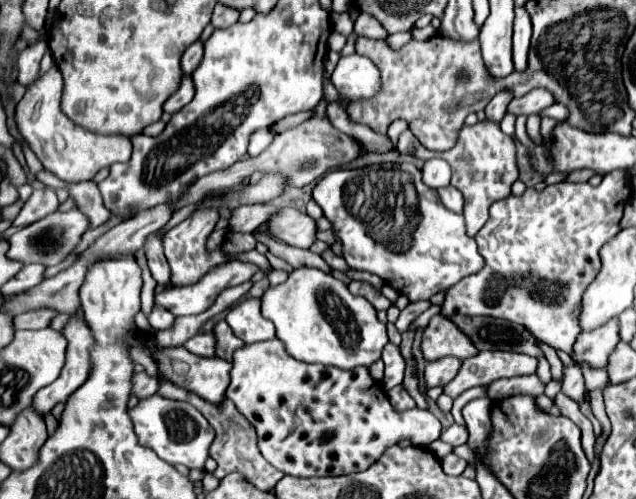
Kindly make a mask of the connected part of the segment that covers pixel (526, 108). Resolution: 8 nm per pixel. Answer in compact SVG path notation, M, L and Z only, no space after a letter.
M535 88L535 90L531 90L529 94L525 94L523 98L515 98L515 100L511 100L511 104L509 104L509 108L507 108L507 112L513 112L513 114L525 114L525 116L529 116L529 114L539 114L541 110L545 110L545 108L549 108L551 104L555 104L557 100L555 100L555 96L549 92L549 90L545 90L545 88Z

